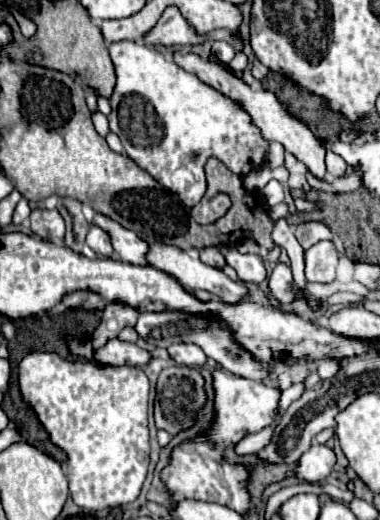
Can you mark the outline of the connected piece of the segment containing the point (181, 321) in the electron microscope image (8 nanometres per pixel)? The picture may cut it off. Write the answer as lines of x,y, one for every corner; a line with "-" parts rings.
163,311
163,313
143,313
135,325
135,331
139,337
143,337
147,343
155,347
169,347
173,343
193,343
199,345
209,359
215,359
223,369
231,371
233,375
245,377
245,379
255,379
261,381
269,377
267,365
261,361
255,361
247,349
239,349
235,341
231,341
231,333
227,329
219,329
215,321
203,321
203,317
191,317
191,313
179,313
179,311

